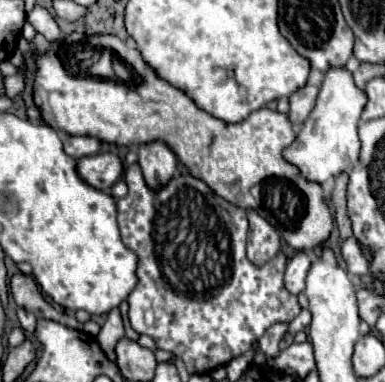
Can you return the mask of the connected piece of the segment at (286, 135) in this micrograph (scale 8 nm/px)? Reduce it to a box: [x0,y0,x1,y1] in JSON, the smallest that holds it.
[32,34,334,250]

